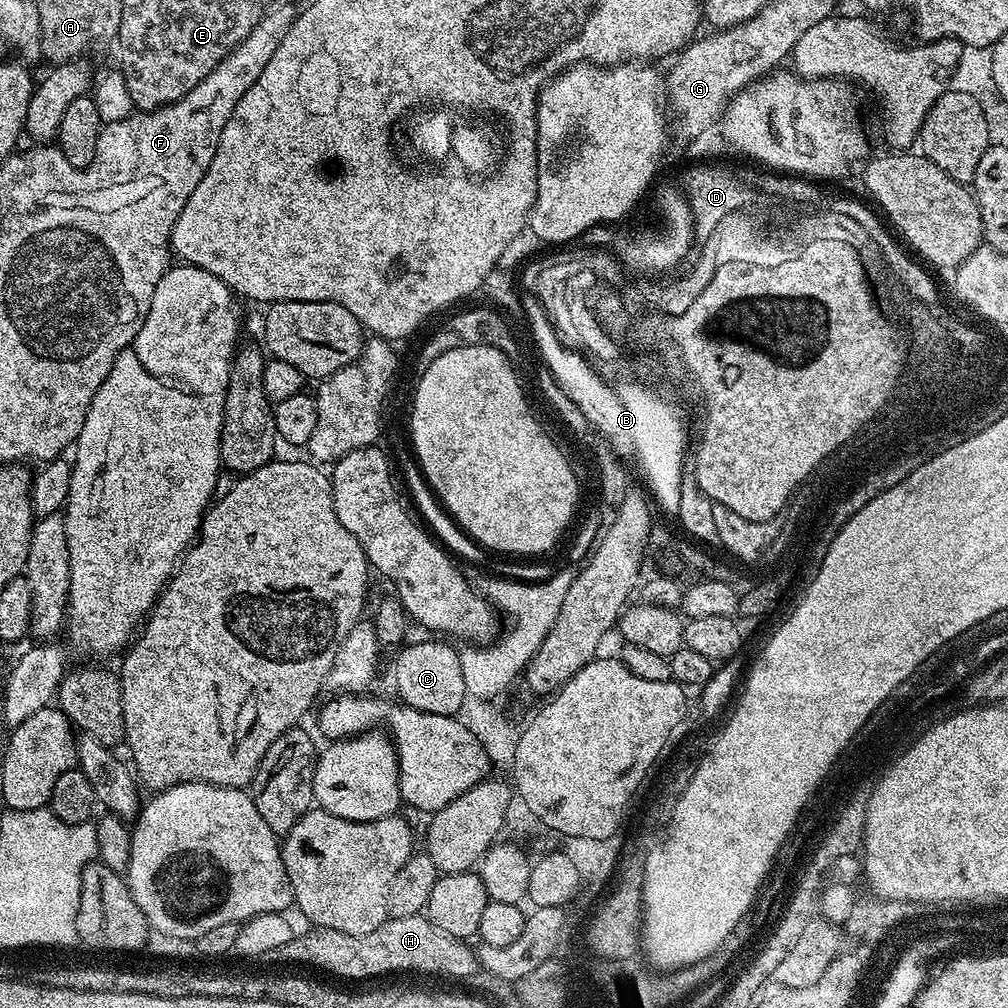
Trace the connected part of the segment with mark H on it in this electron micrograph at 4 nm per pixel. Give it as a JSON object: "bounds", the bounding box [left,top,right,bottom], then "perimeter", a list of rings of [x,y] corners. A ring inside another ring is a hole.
{"bounds":[278,915,478,980],"perimeter":[[[427,915],[419,916],[392,916],[384,921],[382,926],[378,926],[378,930],[370,930],[370,934],[342,934],[342,930],[330,930],[329,928],[313,927],[312,932],[308,932],[305,936],[297,935],[289,944],[283,944],[278,949],[278,956],[284,960],[297,960],[300,964],[309,964],[312,968],[321,968],[324,972],[333,972],[336,976],[345,976],[348,980],[368,980],[371,976],[384,976],[387,972],[429,972],[432,976],[453,976],[456,980],[464,980],[467,976],[472,976],[478,972],[476,954],[473,945],[468,940],[459,940],[454,938],[454,934],[446,934],[446,930],[442,930],[439,926],[434,926],[434,922],[428,920]]]}

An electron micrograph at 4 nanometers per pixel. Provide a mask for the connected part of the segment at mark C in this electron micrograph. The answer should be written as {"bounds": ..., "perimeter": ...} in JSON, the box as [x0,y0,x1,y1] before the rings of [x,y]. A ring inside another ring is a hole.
{"bounds":[392,638,468,716],"perimeter":[[[429,638],[426,642],[417,644],[405,643],[395,653],[397,656],[396,665],[392,668],[392,680],[396,683],[397,694],[400,695],[397,697],[414,710],[455,716],[462,704],[463,696],[468,694],[468,691],[466,681],[462,679],[459,651],[443,642],[448,643],[440,638]]]}

